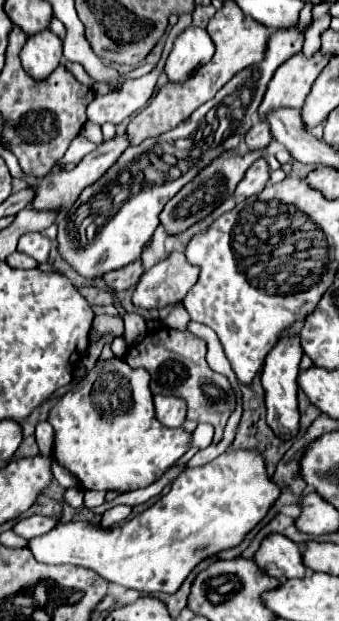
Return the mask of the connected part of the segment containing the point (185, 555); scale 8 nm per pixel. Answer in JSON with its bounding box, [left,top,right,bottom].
[29,449,281,593]

